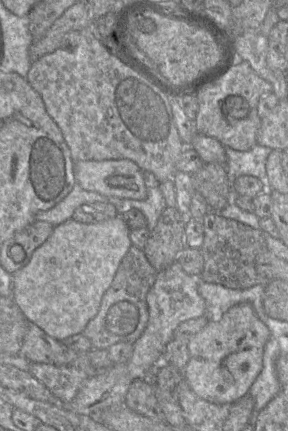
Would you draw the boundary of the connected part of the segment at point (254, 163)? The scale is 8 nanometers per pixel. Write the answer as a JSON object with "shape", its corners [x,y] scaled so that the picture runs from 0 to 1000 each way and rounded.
{"shape":[[[899,334],[861,350],[826,350],[781,341],[788,371],[778,385],[799,420],[830,408],[868,406],[903,415],[931,434],[924,376],[944,348]]]}

